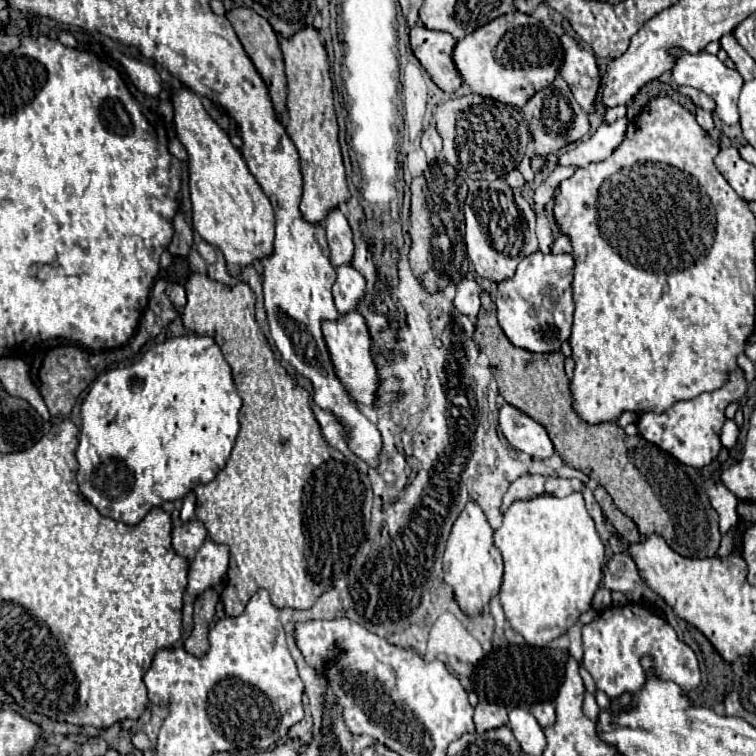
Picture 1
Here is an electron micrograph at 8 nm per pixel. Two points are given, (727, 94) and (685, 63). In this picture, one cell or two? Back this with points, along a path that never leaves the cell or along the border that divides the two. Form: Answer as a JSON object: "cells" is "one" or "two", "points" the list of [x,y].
{"cells":"one","points":[[708,74]]}

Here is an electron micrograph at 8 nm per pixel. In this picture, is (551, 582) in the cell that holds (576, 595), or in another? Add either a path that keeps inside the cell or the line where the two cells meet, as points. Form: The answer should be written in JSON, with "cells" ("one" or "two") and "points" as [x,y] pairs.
{"cells":"one","points":[[563,590]]}

